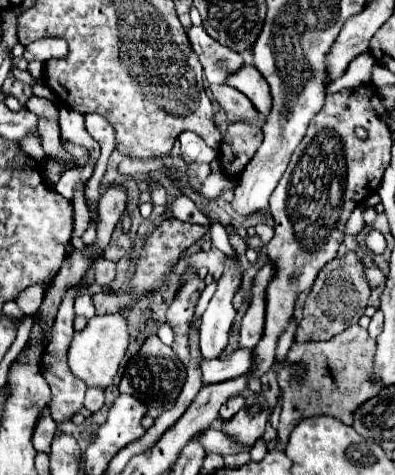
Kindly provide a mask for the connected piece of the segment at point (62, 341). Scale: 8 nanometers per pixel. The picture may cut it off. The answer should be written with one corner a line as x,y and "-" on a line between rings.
69,287
61,299
61,307
57,311
57,317
55,317
55,323
53,323
53,329
49,333
49,341
47,341
47,347
45,347
45,353
43,353
43,365
41,365
41,371
43,371
43,377
49,381
49,387
51,387
51,393
53,393
53,399
49,403
49,415
61,423
61,421
67,421
73,413
77,413
81,407
83,407
83,397
85,397
85,391
87,391
87,385
83,381
77,381
77,377
73,377
69,365
67,365
67,351
69,351
69,345
73,341
73,317
75,317
75,311
73,311
73,303
75,303
75,291
77,287

